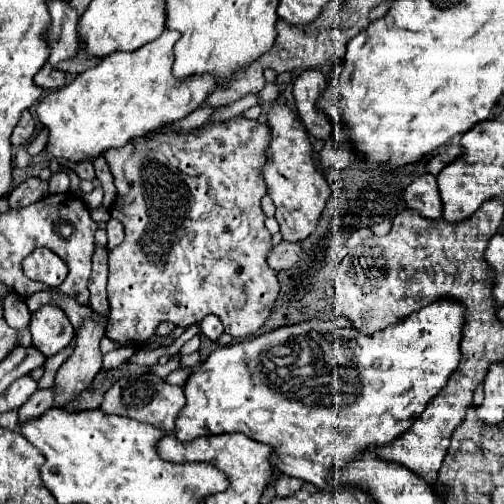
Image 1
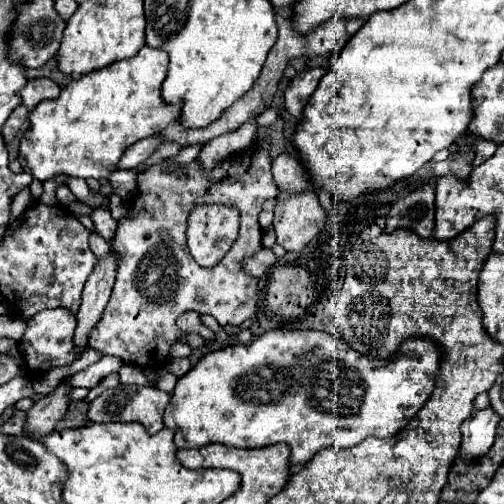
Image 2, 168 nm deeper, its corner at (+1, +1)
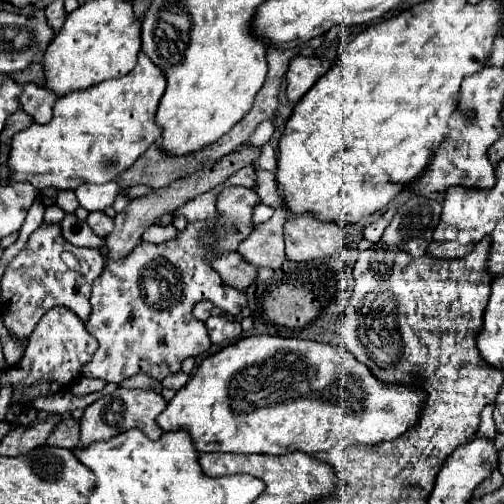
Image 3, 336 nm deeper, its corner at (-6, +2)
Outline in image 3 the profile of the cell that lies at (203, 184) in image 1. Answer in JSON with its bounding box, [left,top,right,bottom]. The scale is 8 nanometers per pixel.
[81,187,261,383]

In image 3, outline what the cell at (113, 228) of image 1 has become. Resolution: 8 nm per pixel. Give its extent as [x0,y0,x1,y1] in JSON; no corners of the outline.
[87,211,115,237]

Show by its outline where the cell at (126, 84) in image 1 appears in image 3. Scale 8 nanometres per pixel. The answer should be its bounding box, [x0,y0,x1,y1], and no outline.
[9,53,167,191]

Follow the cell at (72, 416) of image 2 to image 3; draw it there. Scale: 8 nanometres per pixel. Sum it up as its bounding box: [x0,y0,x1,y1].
[47,417,79,449]

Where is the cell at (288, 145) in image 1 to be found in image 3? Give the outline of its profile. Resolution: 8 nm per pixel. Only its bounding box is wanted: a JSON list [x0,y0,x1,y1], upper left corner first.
[285,213,341,261]

